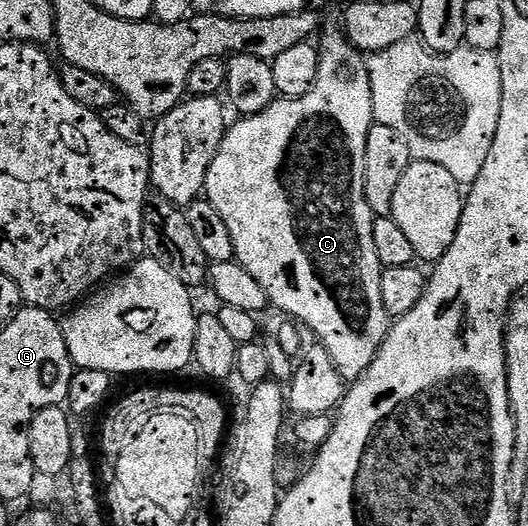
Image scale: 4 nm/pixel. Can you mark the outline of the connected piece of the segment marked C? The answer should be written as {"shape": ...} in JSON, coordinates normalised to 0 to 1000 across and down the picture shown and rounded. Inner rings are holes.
{"shape":[[[616,46],[610,55],[614,80],[604,80],[606,118],[598,156],[587,173],[570,184],[525,183],[519,192],[487,217],[456,221],[449,238],[430,240],[420,272],[409,283],[405,302],[394,319],[386,367],[390,380],[420,409],[428,432],[436,432],[436,454],[443,475],[445,494],[455,506],[500,548],[509,574],[534,597],[559,606],[568,618],[585,618],[604,654],[614,658],[636,702],[653,726],[676,726],[695,700],[701,702],[712,684],[725,648],[733,641],[739,620],[739,601],[725,582],[723,530],[725,517],[716,477],[708,477],[708,407],[701,386],[693,386],[693,356],[689,354],[689,327],[693,325],[693,257],[701,257],[701,241],[708,234],[705,221],[705,175],[701,173],[701,135],[697,118],[686,106],[684,95],[670,91],[665,78],[648,61],[646,49]]]}

